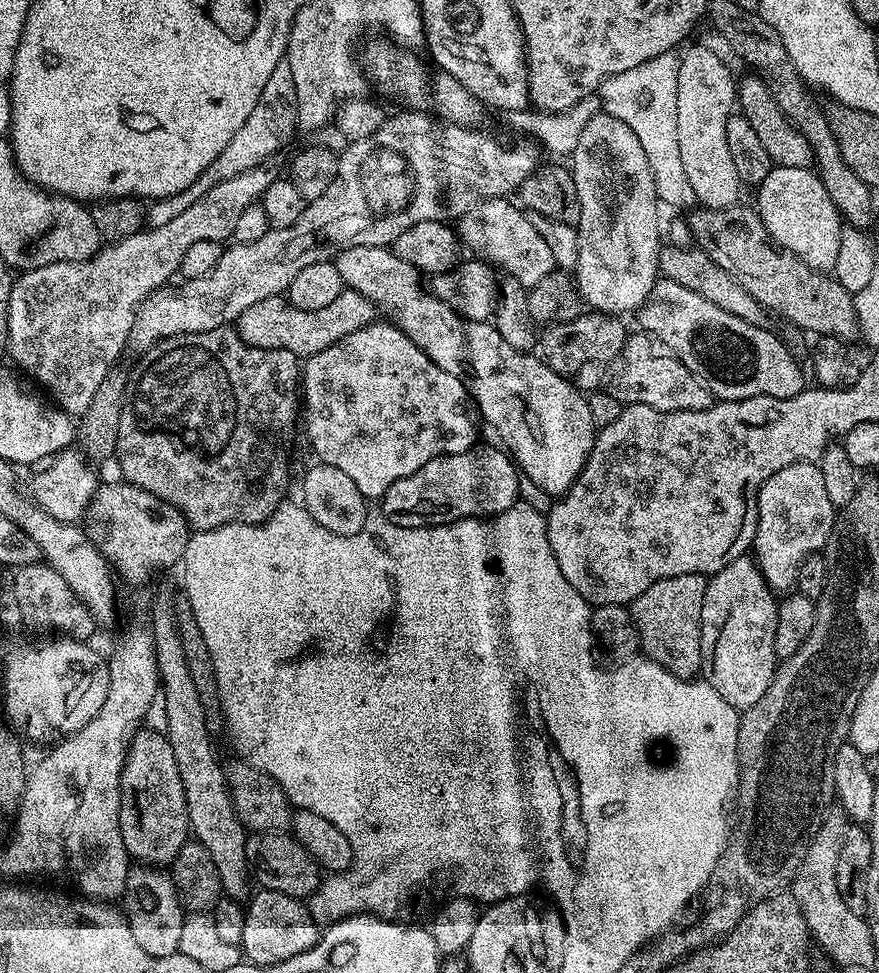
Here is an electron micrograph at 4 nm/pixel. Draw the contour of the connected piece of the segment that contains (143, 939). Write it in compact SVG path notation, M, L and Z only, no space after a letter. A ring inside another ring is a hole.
M133 867L128 874L126 891L122 897L123 911L138 946L151 956L169 956L178 950L178 938L182 938L182 922L186 915L185 905L177 895L175 882L163 867Z

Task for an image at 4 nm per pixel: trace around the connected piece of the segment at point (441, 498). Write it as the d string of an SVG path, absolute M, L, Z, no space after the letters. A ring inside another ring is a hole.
M484 442L458 454L434 458L412 474L395 480L384 491L382 512L389 520L395 520L398 524L447 524L453 520L471 517L473 514L505 512L511 504L521 499L520 484L522 485L522 476L511 455L503 447Z

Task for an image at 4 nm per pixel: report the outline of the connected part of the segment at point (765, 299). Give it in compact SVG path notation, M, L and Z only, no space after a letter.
M697 207L697 212L686 220L695 247L722 266L722 270L726 270L726 274L730 274L730 278L734 278L738 286L742 286L742 290L746 290L765 309L774 310L798 327L820 336L836 336L845 342L857 339L853 293L847 292L831 275L816 272L793 252L780 247L766 230L755 207L740 207Z

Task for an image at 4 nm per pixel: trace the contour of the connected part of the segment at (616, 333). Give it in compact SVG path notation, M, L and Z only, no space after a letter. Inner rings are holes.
M589 311L570 322L549 324L539 333L538 352L545 364L559 376L565 376L581 390L596 390L605 383L614 358L624 348L626 331L623 319L612 314ZM545 331L545 332L544 332Z

